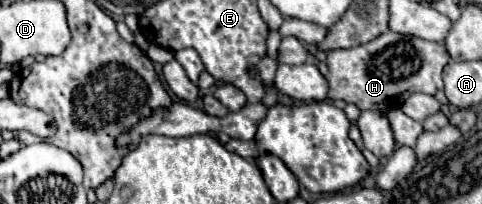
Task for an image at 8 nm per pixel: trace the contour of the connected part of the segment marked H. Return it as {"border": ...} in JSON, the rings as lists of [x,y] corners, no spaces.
{"border":[[[385,32],[375,40],[349,48],[327,52],[327,82],[329,100],[345,100],[355,104],[359,110],[391,110],[399,108],[401,102],[413,92],[435,94],[443,88],[441,72],[449,62],[449,54],[443,44],[421,40],[415,36]]]}

